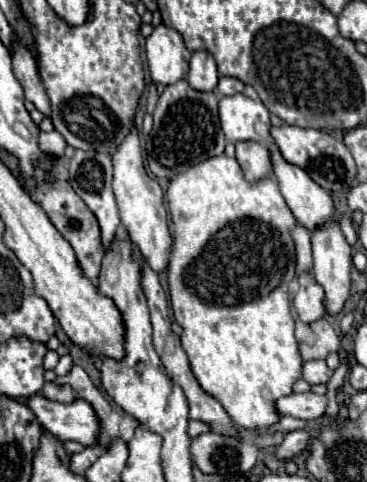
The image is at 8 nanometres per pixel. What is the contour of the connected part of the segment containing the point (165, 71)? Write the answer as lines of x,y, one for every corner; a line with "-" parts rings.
164,24
156,26
146,38
148,70
154,84
172,84
188,74
190,52
186,50
180,34

